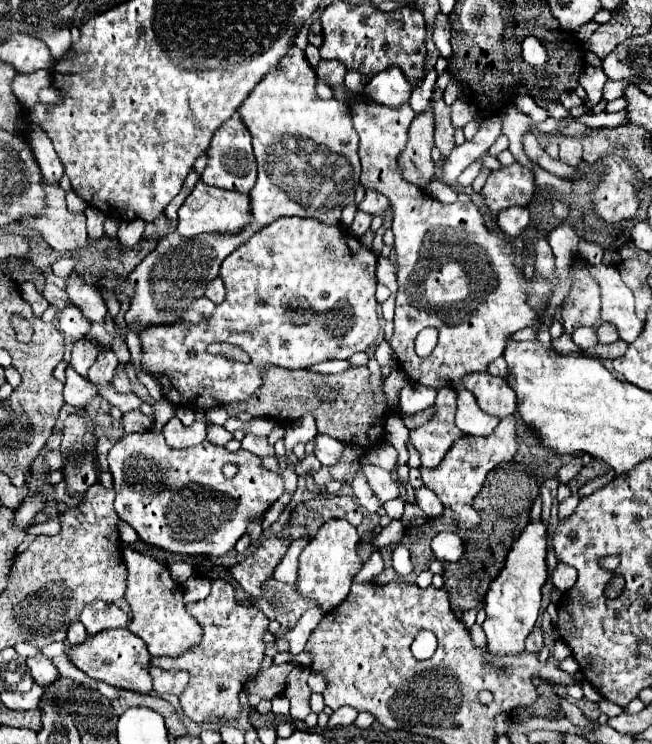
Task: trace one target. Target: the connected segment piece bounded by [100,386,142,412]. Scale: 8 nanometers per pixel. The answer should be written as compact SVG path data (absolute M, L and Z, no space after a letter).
M112 386L102 388L102 390L100 390L100 396L108 398L108 400L110 400L116 408L120 408L122 412L136 410L136 408L142 404L142 400L140 400L138 396L134 396L134 394L120 394L120 392L116 392Z

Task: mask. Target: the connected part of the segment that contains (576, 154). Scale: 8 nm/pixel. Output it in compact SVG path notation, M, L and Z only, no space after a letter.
M560 138L560 160L568 166L580 166L584 162L580 138Z

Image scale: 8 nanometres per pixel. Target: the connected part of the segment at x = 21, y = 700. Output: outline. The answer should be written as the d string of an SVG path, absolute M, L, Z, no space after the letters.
M38 684L32 686L30 692L2 692L2 702L12 708L12 710L30 710L36 708L36 704L40 702L42 696L42 688Z

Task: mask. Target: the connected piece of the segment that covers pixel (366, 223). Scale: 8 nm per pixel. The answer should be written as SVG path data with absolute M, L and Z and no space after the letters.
M358 210L358 212L356 212L356 218L354 218L354 222L352 222L352 226L348 228L350 234L356 236L356 238L360 238L360 236L364 236L364 234L368 232L368 228L370 228L370 216L364 214L362 210Z

